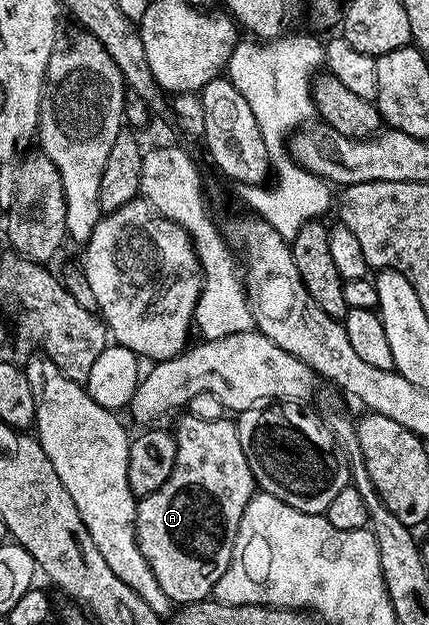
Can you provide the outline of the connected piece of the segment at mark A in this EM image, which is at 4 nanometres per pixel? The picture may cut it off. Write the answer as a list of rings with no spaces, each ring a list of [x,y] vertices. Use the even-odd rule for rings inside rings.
[[[185,412],[177,422],[175,437],[177,455],[171,476],[155,492],[140,499],[137,504],[137,545],[140,546],[159,588],[167,592],[170,603],[203,602],[218,589],[223,572],[233,559],[233,545],[239,528],[239,520],[253,499],[255,483],[247,464],[243,444],[239,444],[236,421],[223,416],[219,420],[199,420]]]

